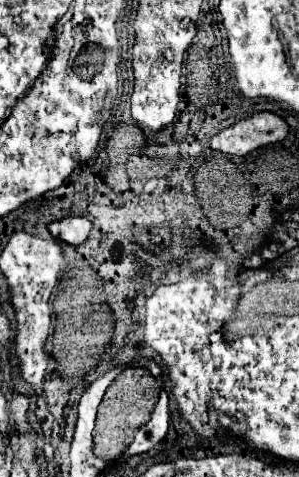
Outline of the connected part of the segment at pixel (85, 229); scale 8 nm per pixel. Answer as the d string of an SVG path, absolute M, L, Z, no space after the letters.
M65 217L49 225L51 235L57 241L65 241L69 245L83 245L91 233L91 221L85 217Z

